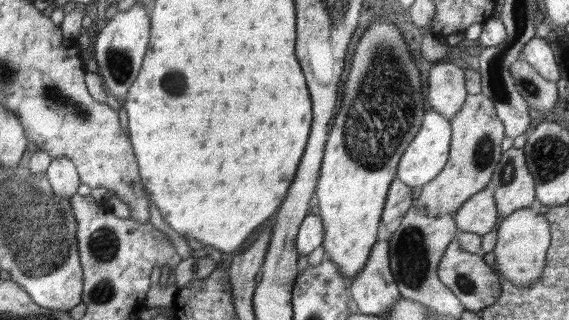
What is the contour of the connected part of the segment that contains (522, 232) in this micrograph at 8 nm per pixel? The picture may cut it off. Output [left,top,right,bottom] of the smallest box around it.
[493,208,551,287]

